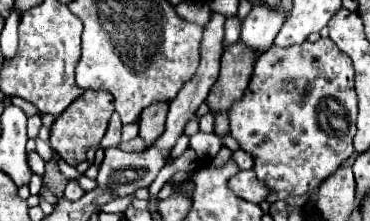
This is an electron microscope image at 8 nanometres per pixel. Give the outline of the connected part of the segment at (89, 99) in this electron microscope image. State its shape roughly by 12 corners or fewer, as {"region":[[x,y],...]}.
{"region":[[87,89],[51,125],[51,149],[69,165],[99,145],[113,97]]}

